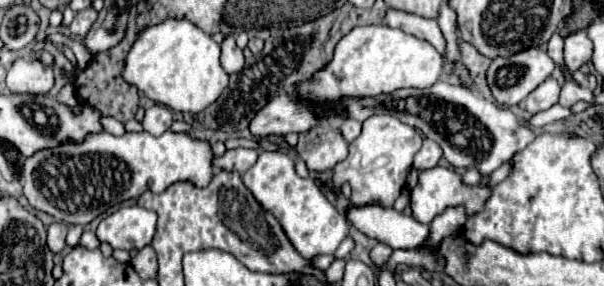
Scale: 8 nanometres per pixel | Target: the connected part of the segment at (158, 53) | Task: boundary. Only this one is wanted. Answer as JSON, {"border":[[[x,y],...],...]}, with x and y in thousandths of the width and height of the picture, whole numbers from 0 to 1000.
{"border":[[[280,63],[260,91],[237,105],[237,119],[227,133],[210,196],[204,273],[207,287],[227,301],[230,322],[237,322],[243,343],[250,343],[260,364],[273,364],[293,392],[329,399],[346,364],[353,364],[353,350],[359,350],[359,336],[366,336],[366,322],[379,301],[379,259],[366,238],[363,196],[366,196],[366,161],[346,119],[339,119],[323,84],[313,84],[313,70]]]}

